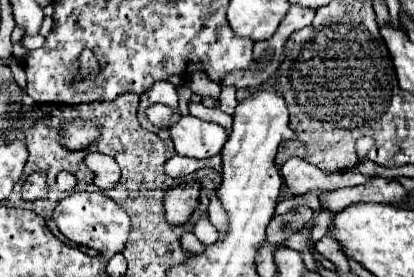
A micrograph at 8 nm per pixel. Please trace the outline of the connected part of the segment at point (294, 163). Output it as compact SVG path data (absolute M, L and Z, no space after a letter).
M290 158L282 166L282 176L292 196L302 196L310 190L336 190L344 186L356 186L372 180L360 174L358 170L322 172L320 168L314 168L312 164L302 162L300 158Z

